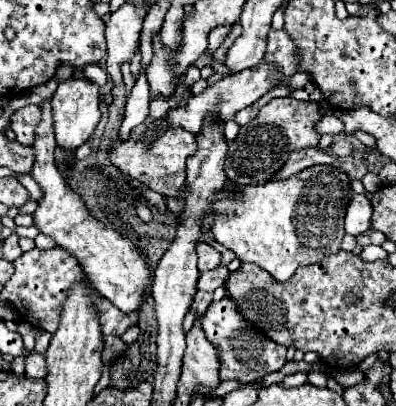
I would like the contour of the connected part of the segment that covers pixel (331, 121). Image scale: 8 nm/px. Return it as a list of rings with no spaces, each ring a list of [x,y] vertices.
[[[325,115],[319,125],[317,125],[317,131],[319,133],[343,133],[343,121],[337,117],[337,115]]]

